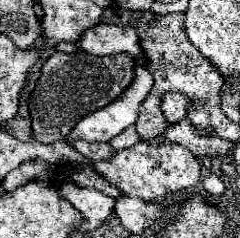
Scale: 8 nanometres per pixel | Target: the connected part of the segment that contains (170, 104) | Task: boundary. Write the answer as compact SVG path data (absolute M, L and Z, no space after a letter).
M170 92L162 98L162 112L170 124L176 124L178 120L182 120L186 116L188 106L190 106L190 100L178 92Z

